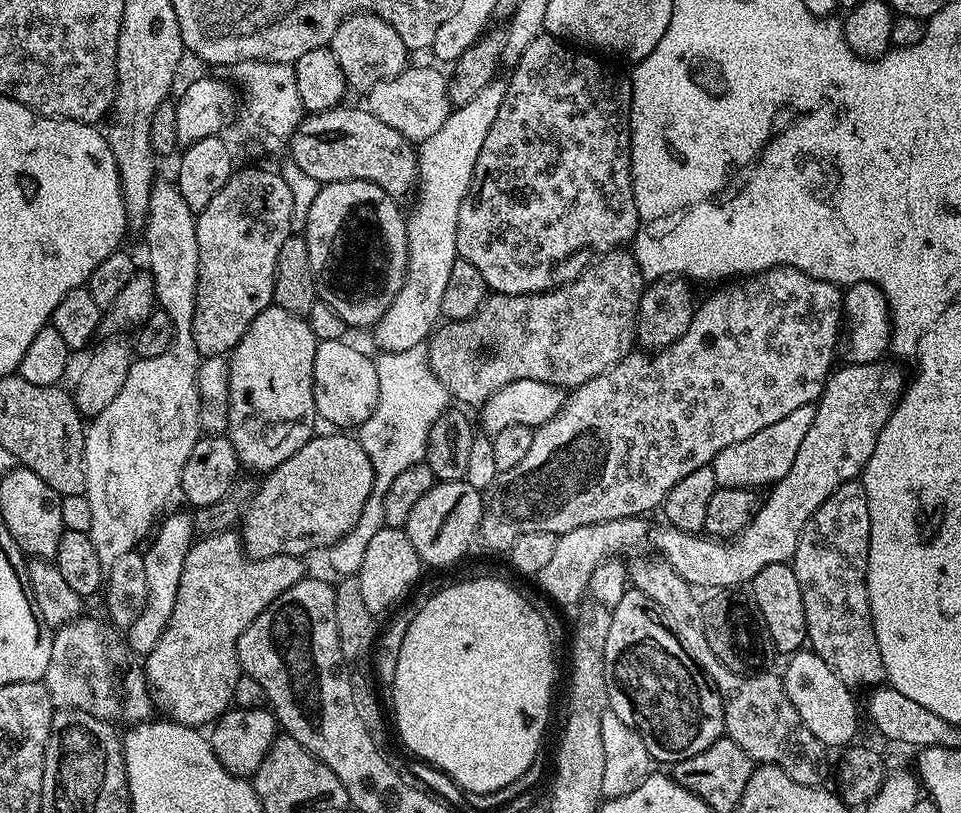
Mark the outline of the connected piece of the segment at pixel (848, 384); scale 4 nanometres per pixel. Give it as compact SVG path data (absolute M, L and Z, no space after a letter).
M884 362L854 364L837 367L824 383L823 394L816 403L814 422L810 430L806 430L806 438L802 438L802 446L798 446L798 454L794 457L794 466L790 466L790 474L777 484L771 485L766 499L761 503L758 514L744 527L740 533L731 538L709 538L704 534L679 532L671 526L656 528L652 532L652 544L657 553L663 556L670 566L687 584L700 588L732 588L735 584L747 585L758 574L758 570L766 570L766 566L789 563L798 546L798 538L806 526L806 522L846 482L857 479L863 473L866 462L870 462L870 454L874 454L874 446L878 434L890 414L896 408L900 395L906 386L906 378L894 366L886 366Z

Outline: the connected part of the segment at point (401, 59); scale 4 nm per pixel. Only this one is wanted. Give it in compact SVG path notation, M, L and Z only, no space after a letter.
M356 12L342 20L334 30L330 47L334 58L338 58L338 66L342 66L342 74L353 93L356 91L366 94L378 86L378 82L402 74L410 64L410 49L404 45L402 38L398 38L398 30L394 30L394 26L373 12Z

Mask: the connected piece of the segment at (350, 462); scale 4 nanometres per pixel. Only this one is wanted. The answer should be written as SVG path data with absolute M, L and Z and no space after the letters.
M332 434L336 436L320 436L313 435L312 439L306 442L306 446L302 446L302 450L298 450L294 454L290 454L290 458L286 458L286 462L282 462L278 467L273 468L271 472L263 477L264 480L253 491L245 509L244 515L240 517L238 525L238 535L244 541L244 550L249 556L255 560L265 560L271 556L299 556L307 557L307 552L312 552L315 548L320 550L327 549L328 545L336 544L343 536L350 534L350 530L354 530L354 526L358 522L358 514L362 514L362 506L366 506L366 498L370 498L372 487L374 486L374 470L370 458L366 454L366 450L360 445L359 439L352 434Z

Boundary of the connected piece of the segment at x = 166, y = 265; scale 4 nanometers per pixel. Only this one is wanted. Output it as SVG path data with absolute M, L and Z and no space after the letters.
M164 178L157 179L150 190L150 210L142 235L148 243L146 268L153 278L155 303L159 311L170 314L170 322L174 326L172 345L161 356L133 359L121 390L115 395L110 406L106 406L97 416L91 417L84 434L84 473L86 474L84 495L88 497L90 514L92 514L90 530L87 534L94 542L98 562L102 562L105 569L114 566L114 561L122 558L122 554L139 549L145 543L158 517L165 511L164 503L171 498L172 492L174 496L179 489L182 466L186 466L186 458L190 458L190 450L194 450L194 446L200 441L202 435L200 395L196 385L202 357L198 346L194 346L194 302L198 290L196 217L197 213L192 212L190 206L186 206L175 183L168 181L167 184Z

